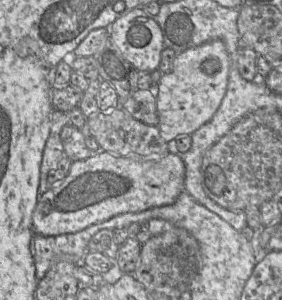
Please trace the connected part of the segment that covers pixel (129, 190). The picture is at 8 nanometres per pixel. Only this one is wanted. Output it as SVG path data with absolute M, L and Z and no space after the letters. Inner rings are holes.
M103 151L85 160L72 161L67 176L41 193L32 215L34 235L49 237L81 231L122 213L136 213L172 204L184 190L185 167L181 155L121 156Z

